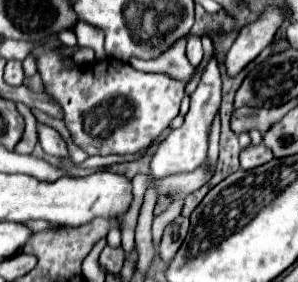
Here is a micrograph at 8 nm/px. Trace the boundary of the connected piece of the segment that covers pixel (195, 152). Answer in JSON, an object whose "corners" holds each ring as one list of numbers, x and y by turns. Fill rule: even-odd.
{"corners":[[212,56,208,60,206,68,202,70,198,88,190,96,192,102,190,102,190,110,186,114,184,124,178,130,174,130,164,142,160,142,158,150,154,152,154,156,150,160,150,176,152,178,164,178,164,176,172,176,172,174,178,174,178,172,192,172,206,160,208,130,210,130,212,118,216,116,216,112,220,108,220,96,222,96,222,80,220,80,218,62]]}

